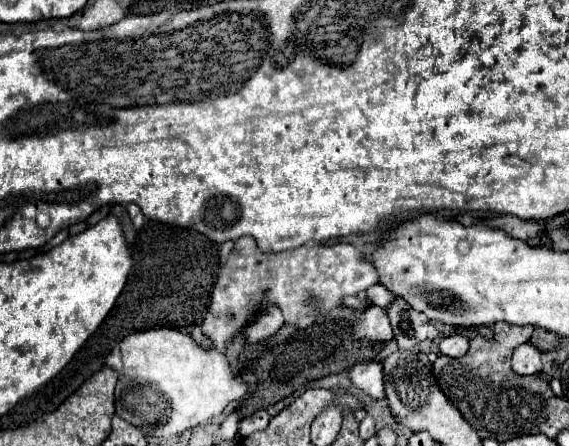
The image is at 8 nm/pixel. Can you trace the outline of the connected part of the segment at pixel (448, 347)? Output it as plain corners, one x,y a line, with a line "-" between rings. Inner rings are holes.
451,335
451,337
443,337
441,345
439,345
443,355
449,357
461,357
469,351
469,339
463,335

